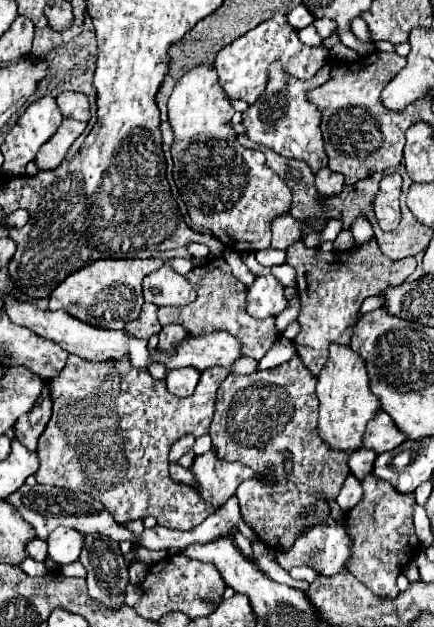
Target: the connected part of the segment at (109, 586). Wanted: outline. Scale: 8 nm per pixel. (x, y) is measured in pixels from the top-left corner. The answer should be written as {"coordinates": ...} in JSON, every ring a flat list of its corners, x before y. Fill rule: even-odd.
{"coordinates":[[98,533,84,535,84,549,82,549,78,561,86,567,86,573,88,573,86,575,88,595,94,601,100,601,102,605,106,605,110,609,120,609,126,603,124,593,126,593,126,585,128,585,128,563,124,561,120,545,116,541,112,541,110,537,104,537]]}

